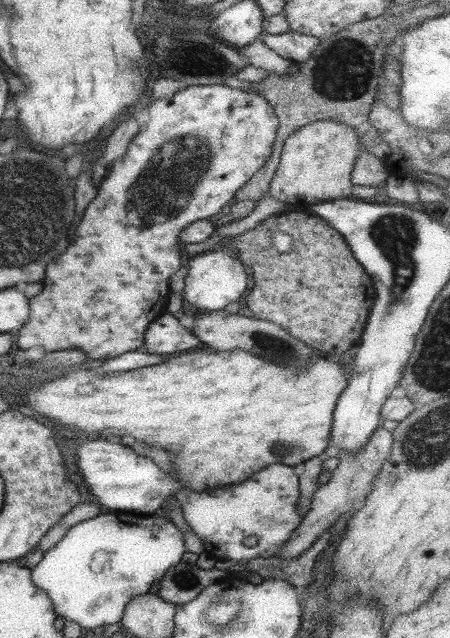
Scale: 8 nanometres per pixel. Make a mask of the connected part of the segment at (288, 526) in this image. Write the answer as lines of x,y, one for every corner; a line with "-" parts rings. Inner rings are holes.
270,465
258,475
228,489
195,493
180,488
172,495
180,503
181,513
191,530
202,540
204,549
214,559
230,559
246,563
256,557
276,557
279,548
291,537
300,526
302,517
296,510
298,500
298,479
292,473
293,467
-
254,537
256,543
252,543
-
246,543
250,547
246,547

